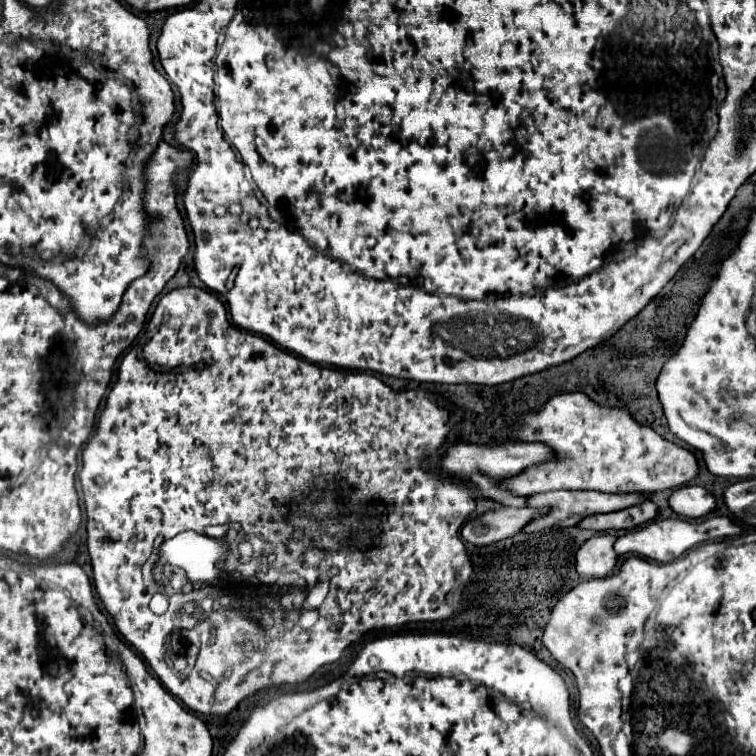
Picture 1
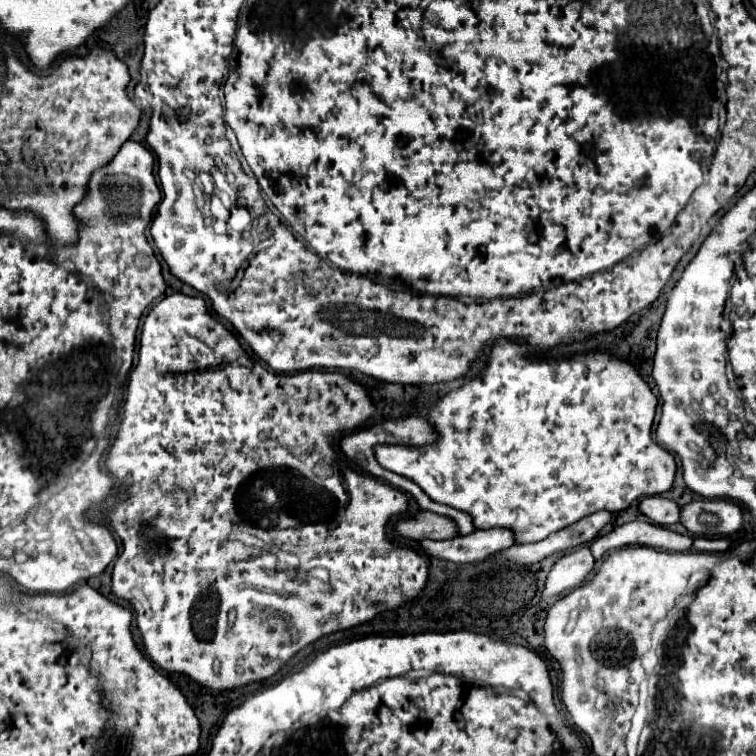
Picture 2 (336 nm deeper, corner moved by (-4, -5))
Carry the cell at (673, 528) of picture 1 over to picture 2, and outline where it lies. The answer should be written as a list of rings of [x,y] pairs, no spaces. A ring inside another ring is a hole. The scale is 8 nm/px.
[[[634,521],[634,523],[624,523],[610,531],[608,535],[598,537],[592,545],[590,551],[594,559],[600,559],[604,553],[628,545],[646,545],[654,549],[664,549],[664,551],[706,551],[706,553],[722,553],[730,547],[730,541],[726,537],[720,539],[706,539],[706,537],[688,537],[680,535],[644,521]]]

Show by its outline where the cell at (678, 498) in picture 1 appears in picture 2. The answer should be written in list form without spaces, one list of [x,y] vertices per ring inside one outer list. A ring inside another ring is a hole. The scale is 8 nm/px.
[[[660,495],[656,497],[644,497],[640,503],[638,503],[638,509],[640,513],[654,525],[660,525],[660,527],[666,527],[666,525],[672,525],[678,521],[678,515],[680,515],[680,507],[670,501],[670,499],[664,499]]]

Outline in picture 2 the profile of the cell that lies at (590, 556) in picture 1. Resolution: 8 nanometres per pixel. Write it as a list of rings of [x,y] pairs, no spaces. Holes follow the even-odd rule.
[[[580,547],[560,557],[546,577],[544,595],[556,597],[566,591],[572,591],[574,587],[584,583],[584,579],[590,575],[592,569],[594,569],[594,557],[590,555],[588,547]]]

